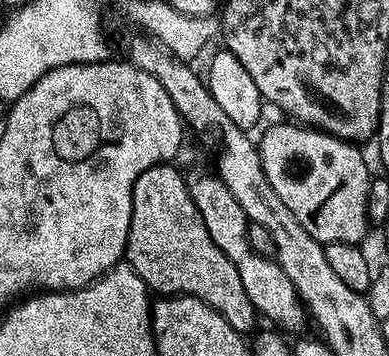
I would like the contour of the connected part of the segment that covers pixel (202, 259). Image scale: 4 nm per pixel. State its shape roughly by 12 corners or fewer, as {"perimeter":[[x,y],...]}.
{"perimeter":[[171,163],[135,180],[126,264],[244,335],[257,314]]}

